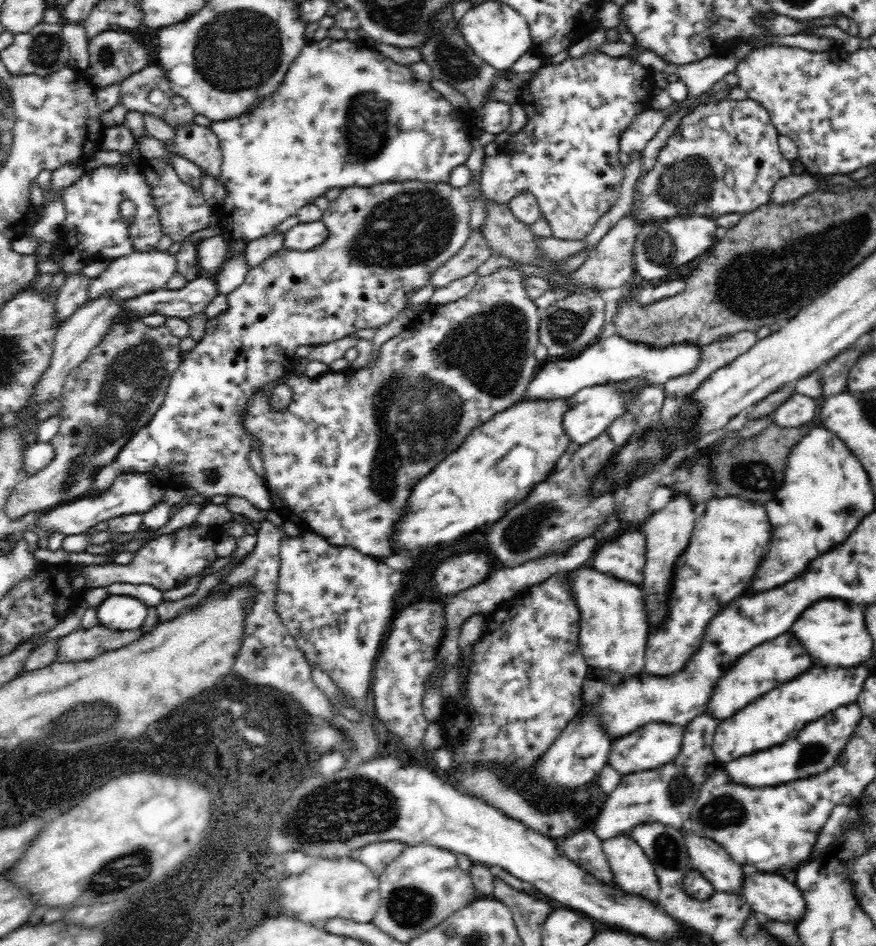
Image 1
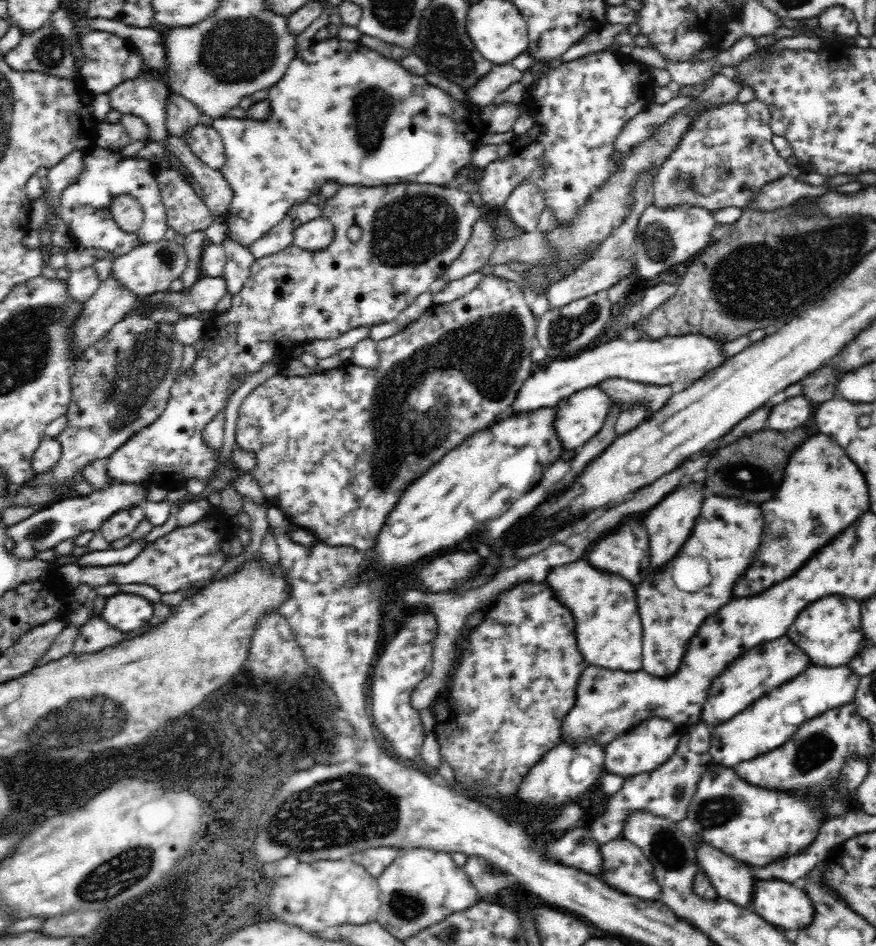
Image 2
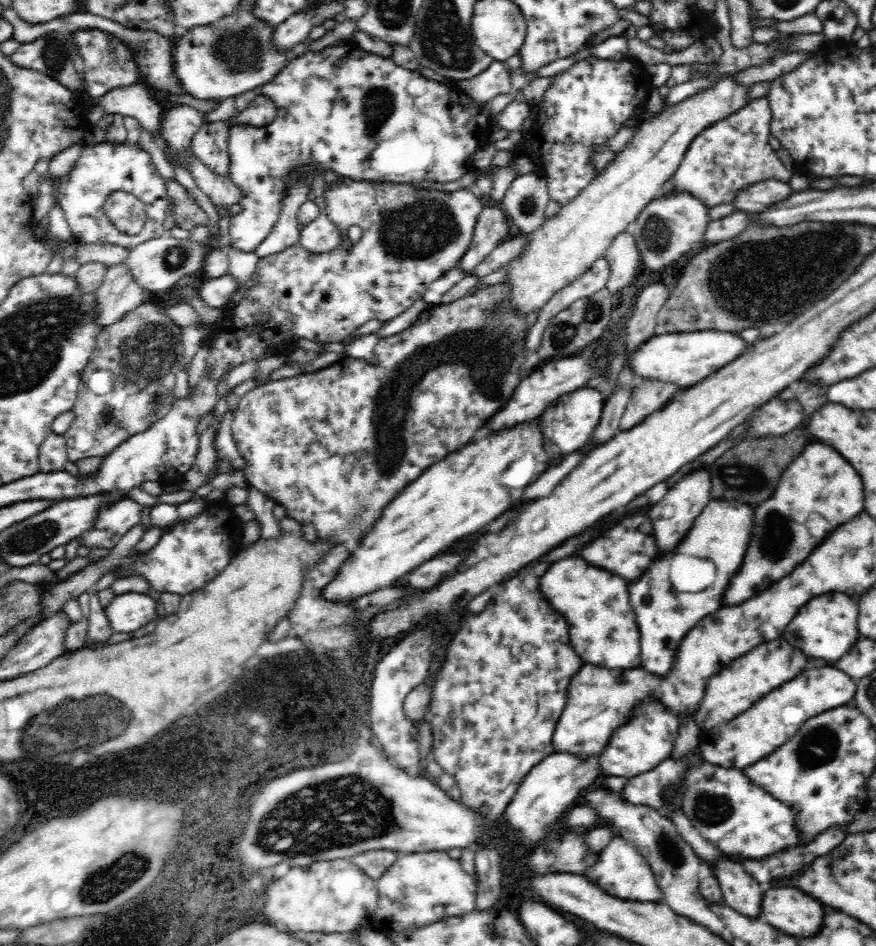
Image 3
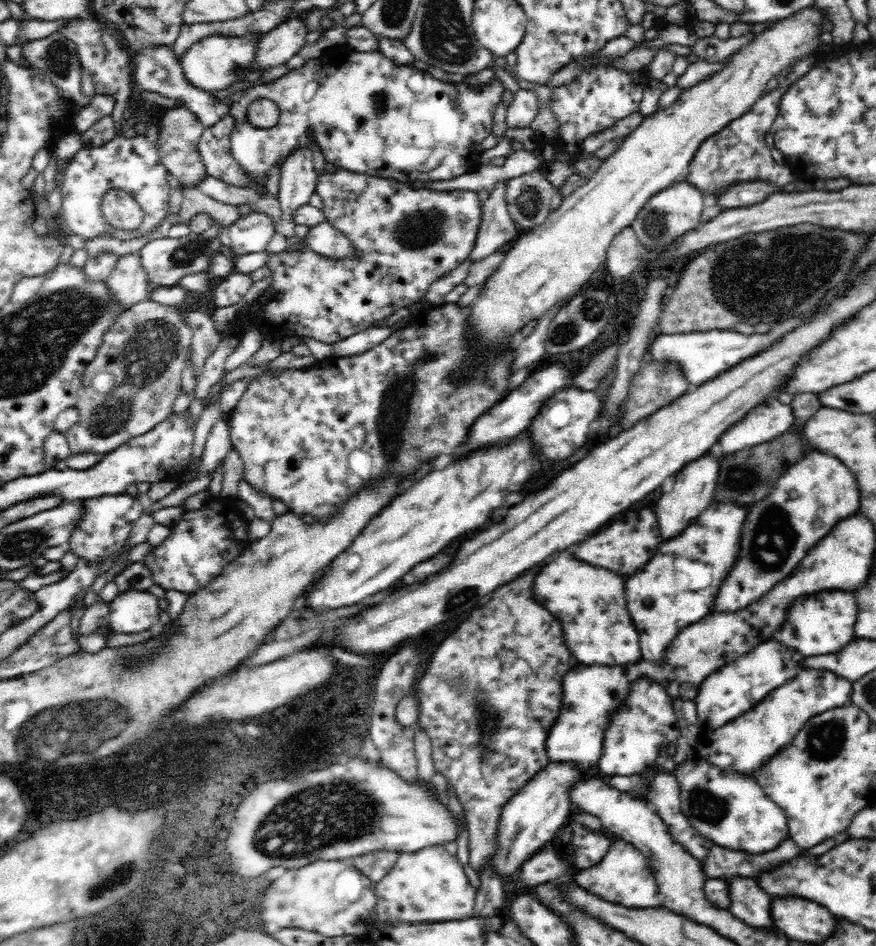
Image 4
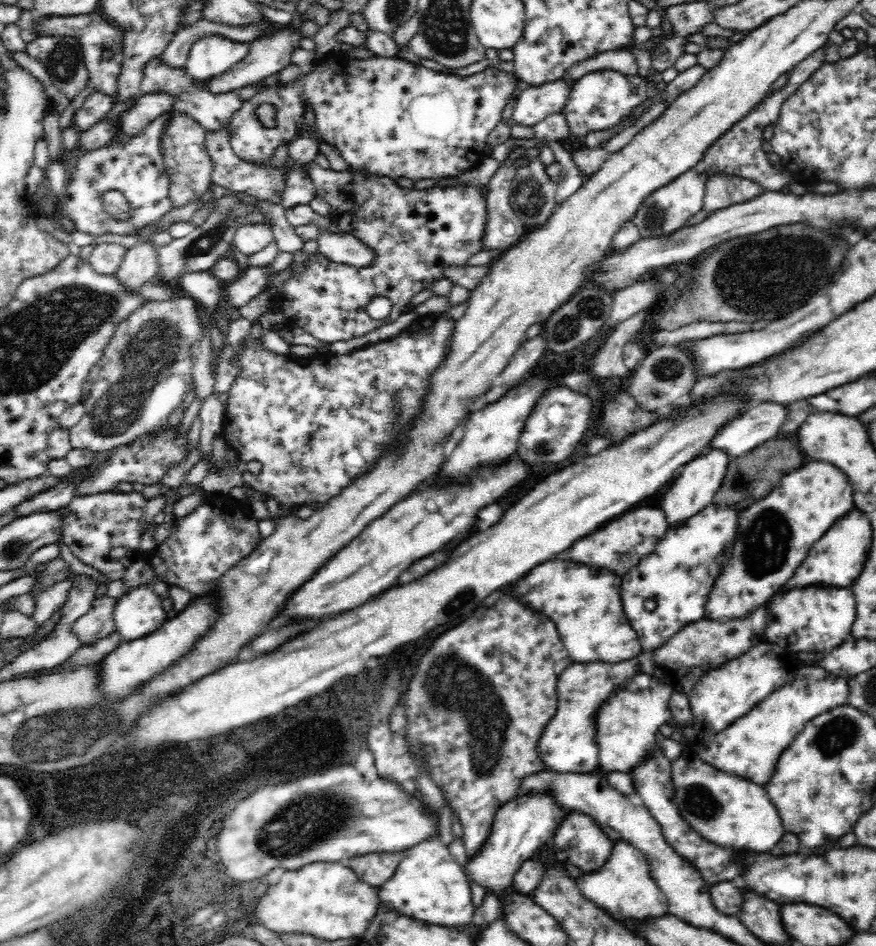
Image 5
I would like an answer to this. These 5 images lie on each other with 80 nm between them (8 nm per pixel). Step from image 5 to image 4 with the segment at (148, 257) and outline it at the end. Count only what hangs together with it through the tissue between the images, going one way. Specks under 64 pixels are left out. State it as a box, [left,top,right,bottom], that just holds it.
[107,252,152,306]

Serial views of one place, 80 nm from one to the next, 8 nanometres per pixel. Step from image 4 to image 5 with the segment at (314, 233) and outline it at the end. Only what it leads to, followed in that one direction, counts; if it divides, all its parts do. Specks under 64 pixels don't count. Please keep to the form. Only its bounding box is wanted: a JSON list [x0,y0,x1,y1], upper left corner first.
[317,230,377,267]

